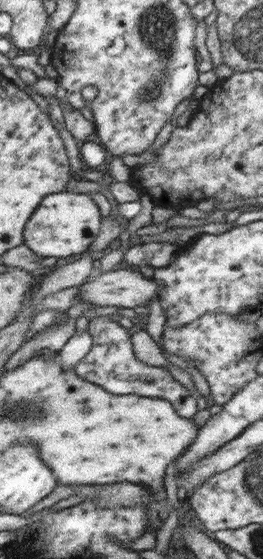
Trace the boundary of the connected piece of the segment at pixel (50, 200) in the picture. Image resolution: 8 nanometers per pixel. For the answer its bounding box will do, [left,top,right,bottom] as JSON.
[26,192,100,258]

